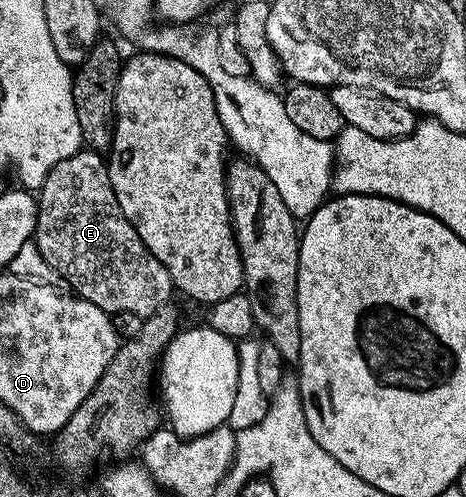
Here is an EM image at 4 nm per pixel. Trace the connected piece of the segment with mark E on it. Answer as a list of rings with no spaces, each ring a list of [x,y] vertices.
[[[82,148],[67,156],[67,160],[59,160],[59,164],[51,168],[36,199],[38,222],[35,224],[32,241],[37,243],[39,256],[47,260],[58,279],[62,283],[65,281],[64,285],[76,297],[103,308],[110,316],[138,314],[141,320],[148,318],[172,299],[169,297],[175,294],[175,287],[171,276],[167,268],[163,268],[163,264],[151,256],[143,240],[139,240],[139,232],[135,232],[127,216],[123,216],[119,200],[115,200],[115,192],[111,188],[106,159],[98,151]]]

